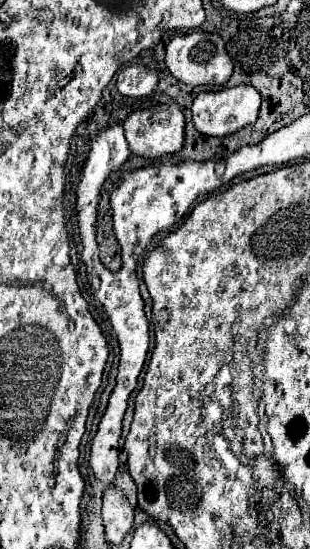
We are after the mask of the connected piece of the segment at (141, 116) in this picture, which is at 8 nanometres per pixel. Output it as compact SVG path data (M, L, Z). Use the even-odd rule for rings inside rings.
M160 103L148 109L132 111L122 123L130 151L140 157L158 159L168 153L178 153L184 143L184 113L176 103Z

